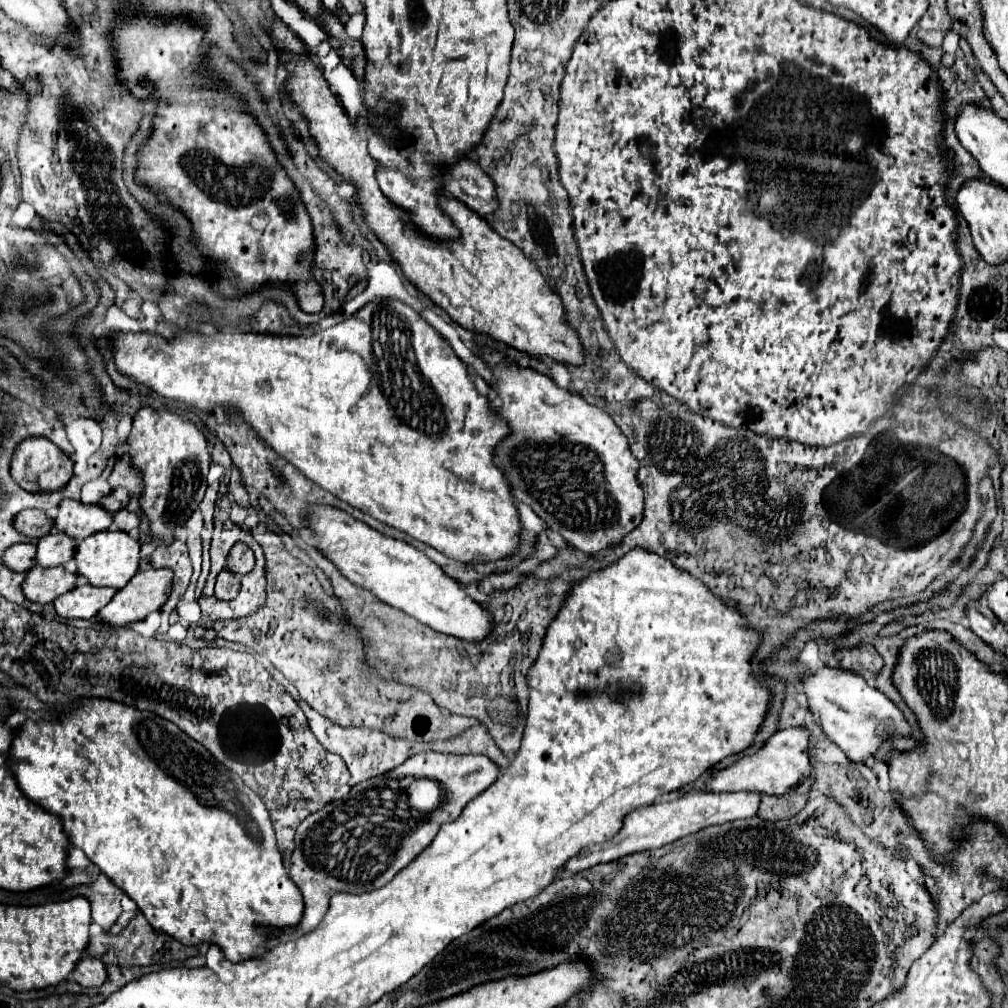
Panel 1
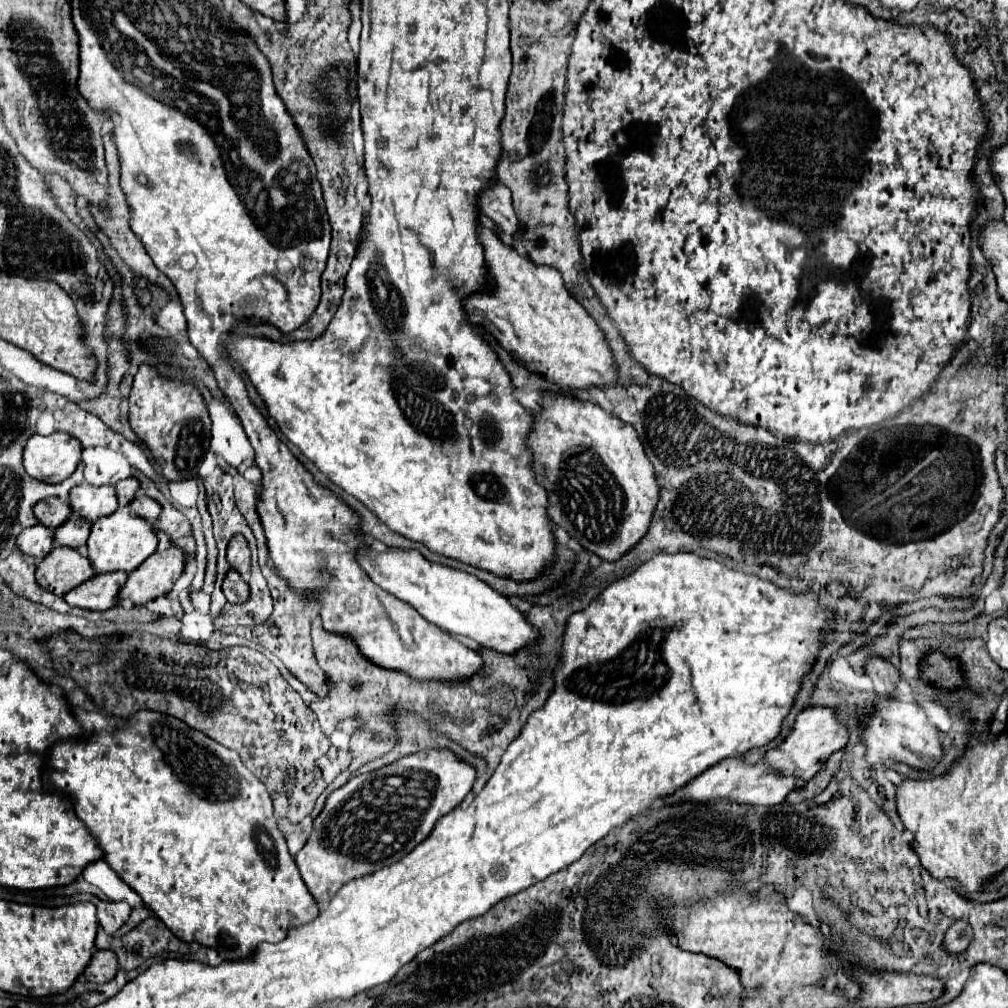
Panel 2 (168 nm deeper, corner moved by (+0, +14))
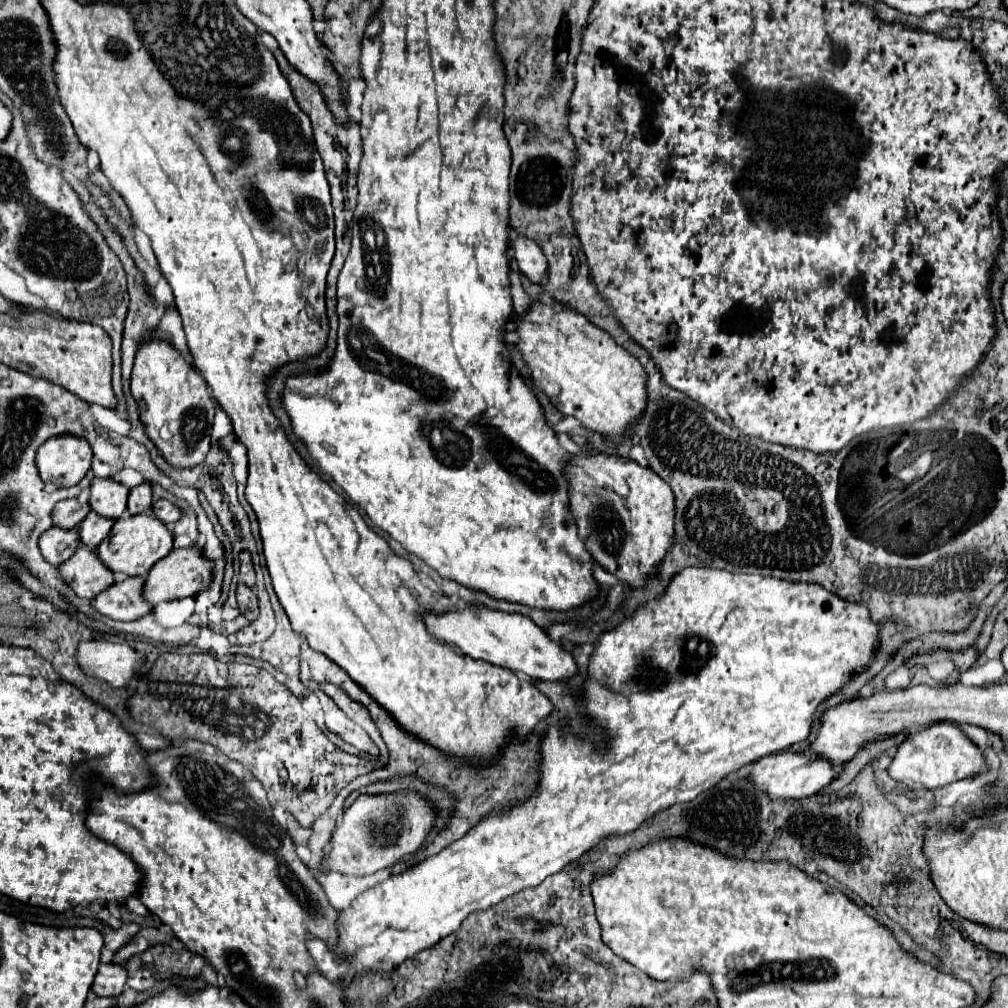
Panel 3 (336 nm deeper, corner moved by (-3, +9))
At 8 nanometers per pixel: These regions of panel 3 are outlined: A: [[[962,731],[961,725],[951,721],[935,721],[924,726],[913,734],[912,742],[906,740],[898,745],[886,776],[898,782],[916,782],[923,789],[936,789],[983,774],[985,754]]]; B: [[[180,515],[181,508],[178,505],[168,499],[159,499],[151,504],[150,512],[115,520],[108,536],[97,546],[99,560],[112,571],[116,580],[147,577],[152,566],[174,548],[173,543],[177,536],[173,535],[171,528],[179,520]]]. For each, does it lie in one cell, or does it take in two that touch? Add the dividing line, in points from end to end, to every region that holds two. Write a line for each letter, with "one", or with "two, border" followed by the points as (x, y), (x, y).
A: one
B: two, border (149, 512), (153, 513), (170, 528)

